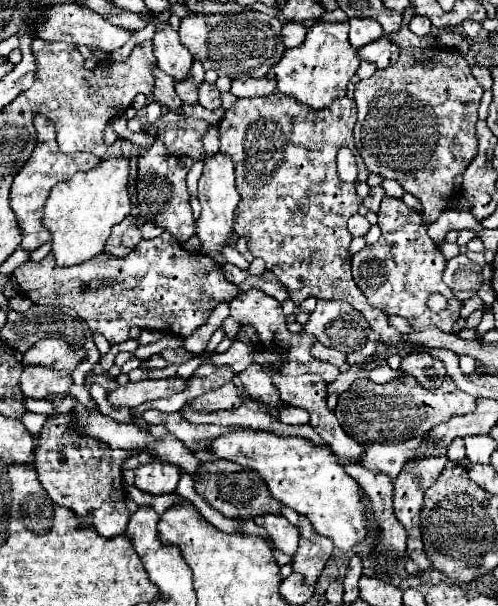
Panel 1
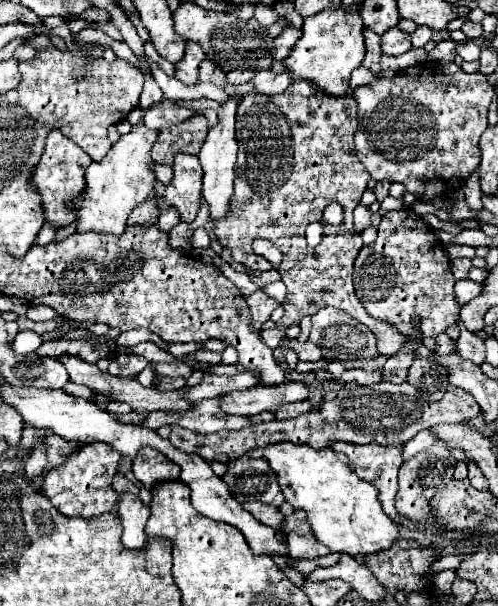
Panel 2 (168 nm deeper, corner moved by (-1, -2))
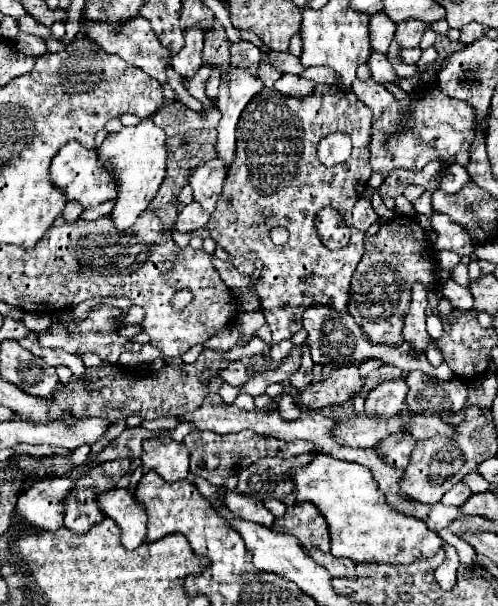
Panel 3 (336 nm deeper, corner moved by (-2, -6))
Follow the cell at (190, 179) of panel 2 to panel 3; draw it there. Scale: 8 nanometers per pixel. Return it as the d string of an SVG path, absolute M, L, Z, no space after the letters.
M216 158L204 162L204 166L196 166L196 170L192 170L192 174L188 176L188 186L192 188L194 202L198 202L206 214L214 212L224 180L226 168Z

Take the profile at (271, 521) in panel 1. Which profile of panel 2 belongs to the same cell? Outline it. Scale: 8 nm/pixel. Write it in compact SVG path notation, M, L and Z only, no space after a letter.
M245 502L243 508L247 512L251 512L259 522L263 522L267 526L273 526L273 528L281 528L281 522L285 518L275 506L269 506L265 502Z

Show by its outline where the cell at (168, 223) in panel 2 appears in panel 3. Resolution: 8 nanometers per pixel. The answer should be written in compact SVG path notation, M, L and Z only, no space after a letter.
M190 202L190 204L184 206L184 210L178 214L178 218L176 218L176 230L178 230L180 234L184 234L184 232L194 232L194 230L206 226L208 218L210 218L210 216L204 214L204 210L200 208L198 202Z

